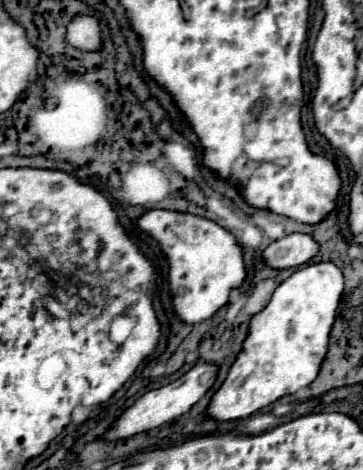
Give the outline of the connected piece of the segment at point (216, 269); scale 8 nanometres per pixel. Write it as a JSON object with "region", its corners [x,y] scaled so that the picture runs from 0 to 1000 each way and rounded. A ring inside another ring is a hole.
{"region":[[[399,449],[377,483],[421,504],[466,555],[466,623],[477,666],[515,691],[543,691],[592,670],[620,645],[636,615],[675,598],[669,538],[647,504],[592,470],[482,449]]]}

